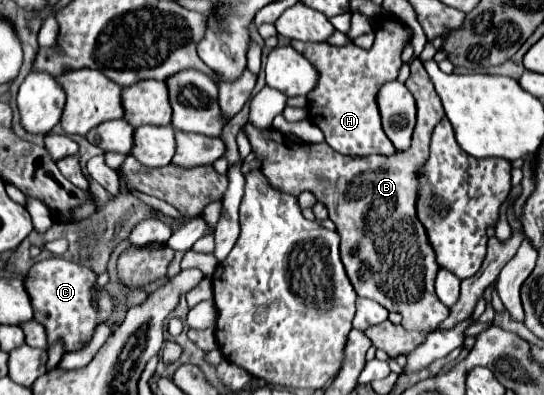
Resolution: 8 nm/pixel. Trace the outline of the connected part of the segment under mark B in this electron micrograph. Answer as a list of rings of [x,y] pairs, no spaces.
[[[422,61],[410,63],[410,77],[406,81],[406,87],[416,99],[418,107],[418,121],[412,133],[412,145],[406,151],[396,151],[394,155],[370,155],[370,157],[348,157],[336,153],[326,143],[294,143],[286,137],[282,137],[276,129],[264,129],[258,131],[250,123],[246,125],[248,139],[252,143],[252,149],[262,159],[262,171],[268,177],[268,181],[288,193],[300,195],[302,191],[312,191],[318,201],[322,201],[328,211],[330,219],[336,223],[336,231],[342,239],[340,243],[340,257],[346,267],[346,273],[350,281],[354,283],[354,289],[360,297],[374,299],[382,303],[388,311],[398,311],[402,315],[402,327],[408,331],[422,331],[430,333],[450,315],[450,307],[446,307],[438,295],[436,295],[436,275],[440,271],[434,249],[430,247],[426,229],[422,223],[418,223],[416,213],[416,201],[418,201],[418,169],[426,165],[428,159],[428,145],[430,145],[430,133],[434,125],[444,117],[442,103],[438,99],[438,93],[434,91],[434,85],[422,65]]]

